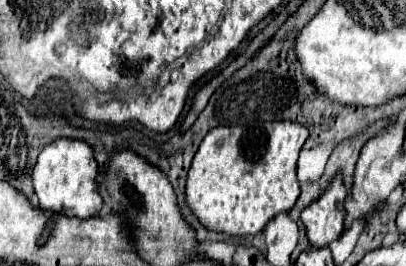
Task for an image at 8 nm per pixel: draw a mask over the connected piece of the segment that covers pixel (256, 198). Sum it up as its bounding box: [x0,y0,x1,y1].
[185,120,307,236]

